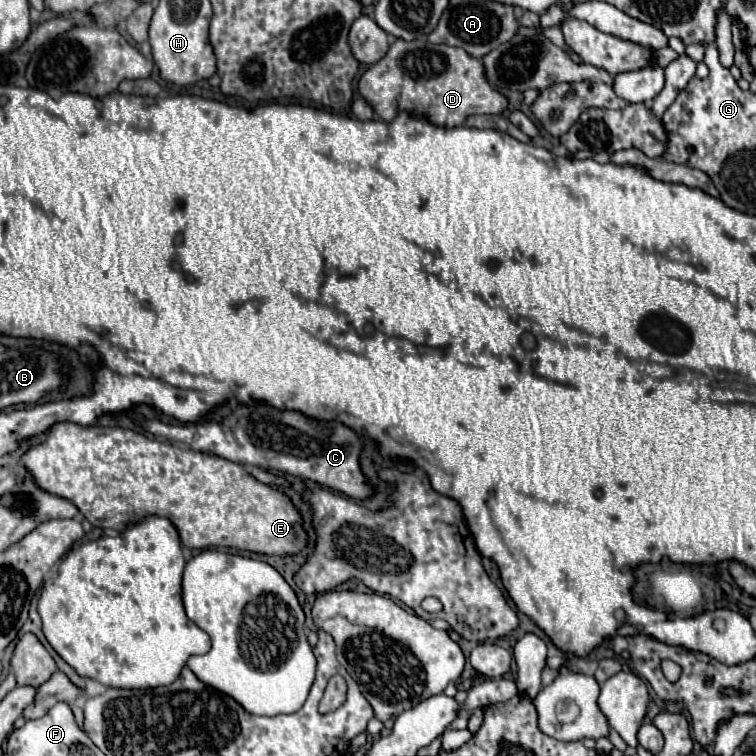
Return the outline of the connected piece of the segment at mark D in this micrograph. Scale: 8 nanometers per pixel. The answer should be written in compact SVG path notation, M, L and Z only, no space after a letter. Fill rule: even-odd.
M396 40L388 54L378 60L374 66L370 66L360 82L358 82L358 90L360 94L372 104L374 112L384 120L384 122L392 122L398 116L398 110L408 110L412 114L418 116L426 116L430 122L438 124L438 126L462 126L464 120L470 114L502 114L508 108L508 98L504 94L500 94L498 90L494 90L490 86L490 82L486 82L486 72L482 66L482 60L478 58L470 58L470 54L466 54L462 48L452 48L446 44L432 44L426 40Z

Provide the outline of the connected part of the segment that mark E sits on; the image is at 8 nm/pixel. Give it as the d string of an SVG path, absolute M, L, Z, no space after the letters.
M58 422L48 428L46 440L42 444L36 444L24 452L20 462L28 468L38 488L70 500L74 506L78 506L84 518L98 528L112 528L122 532L132 522L154 514L168 518L176 526L182 546L192 550L222 546L256 554L296 554L306 546L302 518L294 510L290 498L254 480L240 464L212 454L162 444L126 428L84 428L72 422Z

